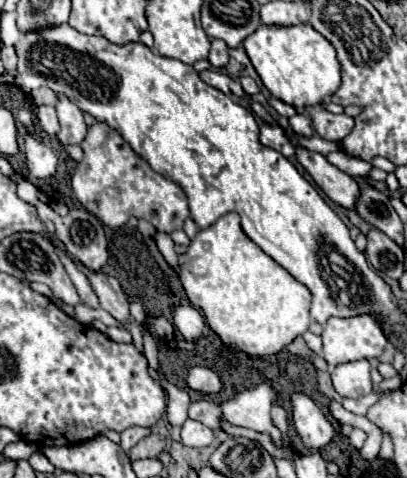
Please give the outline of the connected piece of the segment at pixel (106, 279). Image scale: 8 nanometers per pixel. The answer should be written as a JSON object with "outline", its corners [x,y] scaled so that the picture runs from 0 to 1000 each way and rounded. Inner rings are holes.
{"outline":[[[177,538],[177,546],[182,546],[182,554],[216,579],[231,613],[236,613],[241,626],[246,626],[246,642],[260,646],[275,663],[285,663],[305,684],[314,684],[314,676],[319,676],[314,621],[310,621],[310,613],[300,609],[295,592],[290,592],[280,579],[270,579],[270,575],[260,575],[260,571],[251,571],[251,567],[226,567],[226,563],[216,563],[216,559],[201,554],[197,546],[187,546],[182,538]]]}

